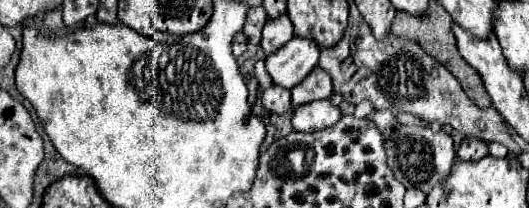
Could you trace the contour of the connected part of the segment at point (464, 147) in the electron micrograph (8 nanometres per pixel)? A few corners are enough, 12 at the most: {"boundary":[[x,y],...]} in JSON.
{"boundary":[[465,137],[457,159],[479,161],[489,155],[487,143]]}

